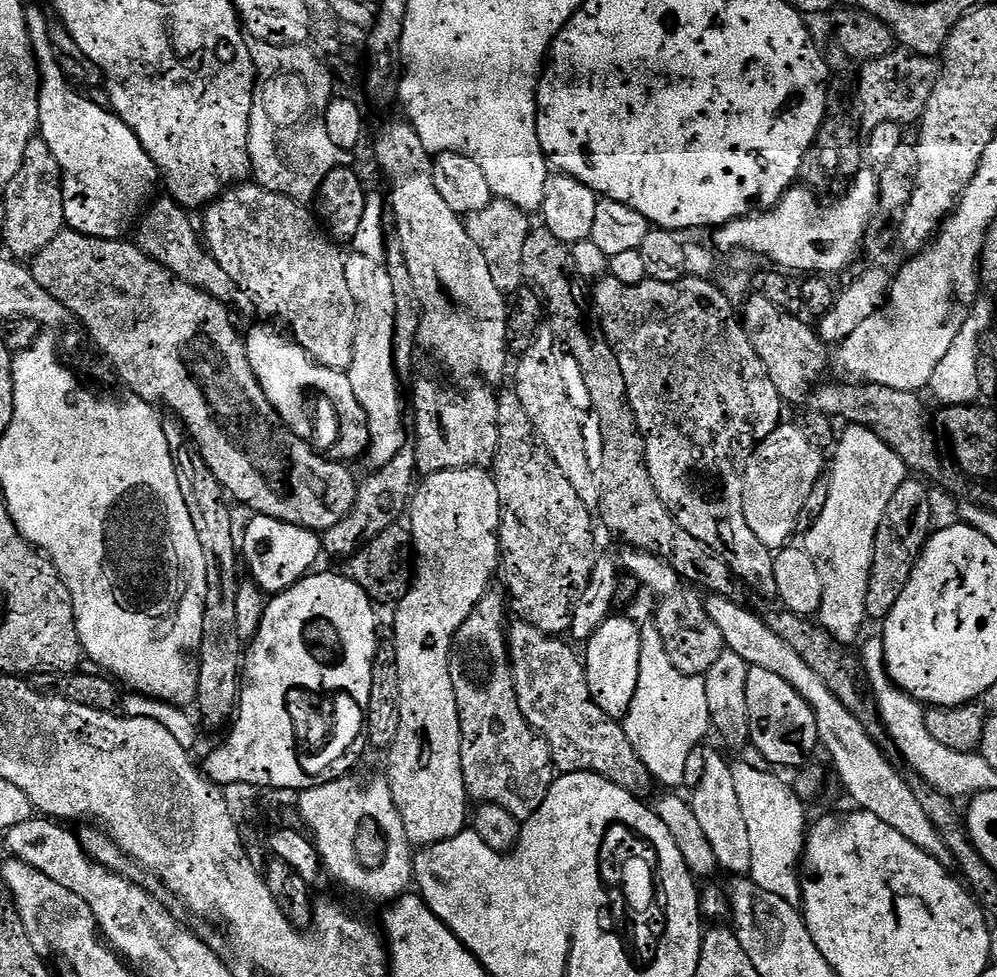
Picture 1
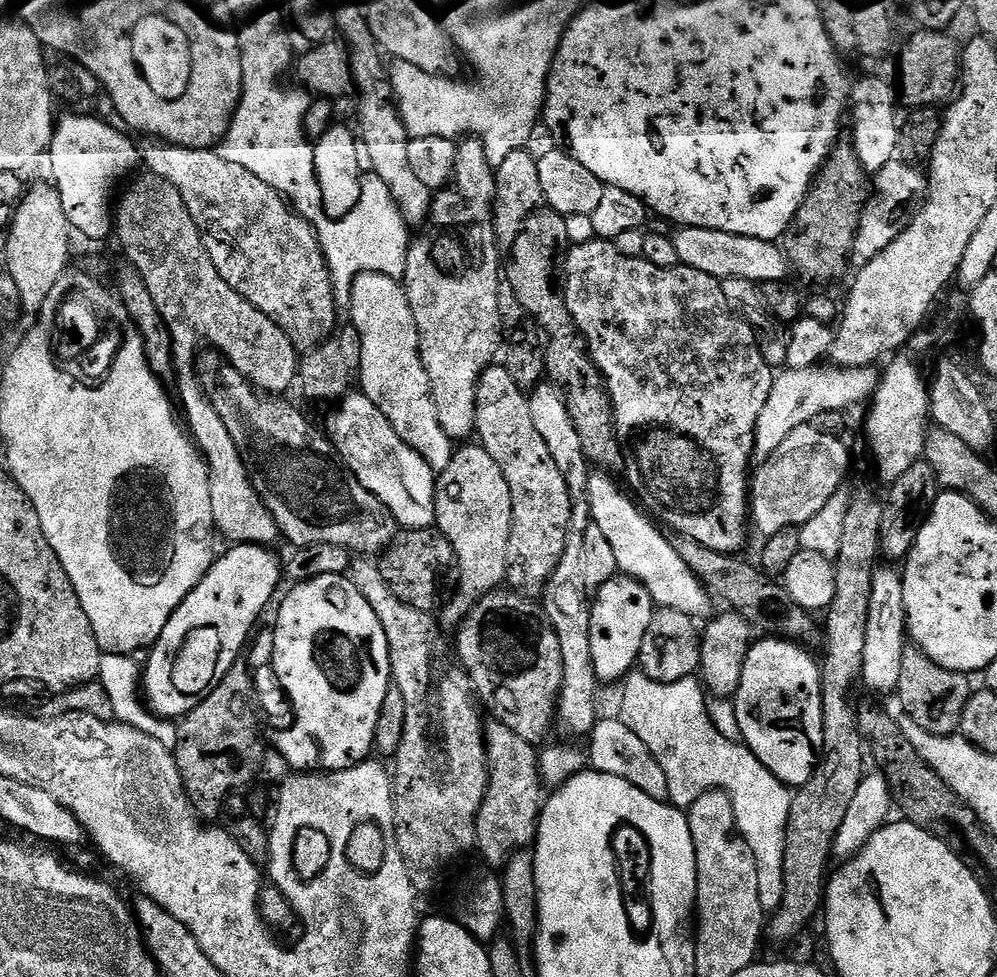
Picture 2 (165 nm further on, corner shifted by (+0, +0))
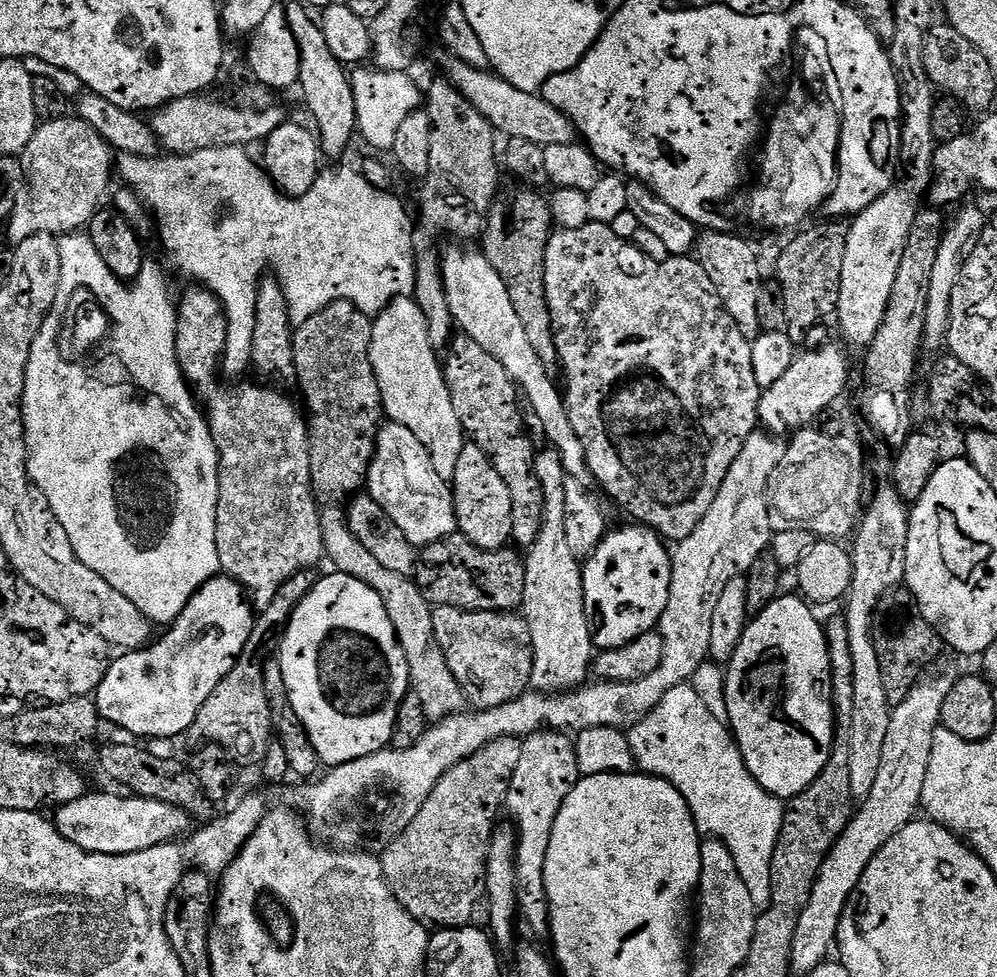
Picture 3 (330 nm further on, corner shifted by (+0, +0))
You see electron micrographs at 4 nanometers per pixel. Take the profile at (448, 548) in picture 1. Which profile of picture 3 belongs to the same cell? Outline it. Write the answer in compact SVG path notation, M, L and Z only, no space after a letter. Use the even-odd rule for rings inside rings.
M465 443L462 454L458 454L458 470L454 470L450 487L459 535L474 542L474 546L478 546L484 552L499 550L512 540L510 490L506 490L506 482L502 482L502 474L494 470L490 458L477 444Z

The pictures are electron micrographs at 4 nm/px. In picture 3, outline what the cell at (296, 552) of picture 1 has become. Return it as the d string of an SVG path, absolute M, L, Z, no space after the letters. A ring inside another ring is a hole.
M218 575L213 580L208 580L186 602L182 614L172 621L168 632L160 641L149 643L143 648L125 651L111 661L108 673L96 687L94 699L100 711L101 721L117 724L124 732L129 732L129 737L151 738L153 740L170 740L180 738L187 733L198 710L214 694L218 682L234 670L238 658L244 653L246 642L252 633L254 623L254 608L240 583L231 580L226 575Z

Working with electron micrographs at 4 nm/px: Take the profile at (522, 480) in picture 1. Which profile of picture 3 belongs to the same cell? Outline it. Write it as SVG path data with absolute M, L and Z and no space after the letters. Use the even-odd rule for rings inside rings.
M463 334L453 335L446 355L448 357L443 357L442 367L444 381L450 390L450 402L454 402L454 411L458 413L458 418L462 422L465 437L471 443L477 444L490 458L494 470L498 470L498 474L502 474L502 482L506 482L506 490L510 490L512 540L515 543L520 543L521 549L527 550L540 536L544 518L544 499L542 498L542 486L538 486L538 474L534 474L537 449L522 422L520 413L522 404L521 401L516 401L516 396L518 397L516 383L512 381L510 374L506 374L506 366L502 366L502 362L497 362L487 350L482 350L482 346L478 346L478 342L474 342L474 338Z

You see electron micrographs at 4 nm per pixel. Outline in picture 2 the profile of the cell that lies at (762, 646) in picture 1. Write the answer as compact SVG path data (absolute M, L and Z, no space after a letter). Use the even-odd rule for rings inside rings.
M596 470L589 475L588 497L590 498L592 523L596 524L598 530L602 530L602 535L610 541L610 546L614 550L614 559L618 561L619 571L629 576L631 580L637 580L639 584L646 586L652 603L657 609L678 610L682 614L691 616L697 622L707 621L713 615L714 600L708 589L704 587L704 583L690 570L690 566L686 566L686 562L682 562L682 557L678 554L678 550L674 550L671 539L667 535L663 536L665 533L657 527L652 517L641 510L637 501L623 487L620 489L608 476L611 475L604 470Z

